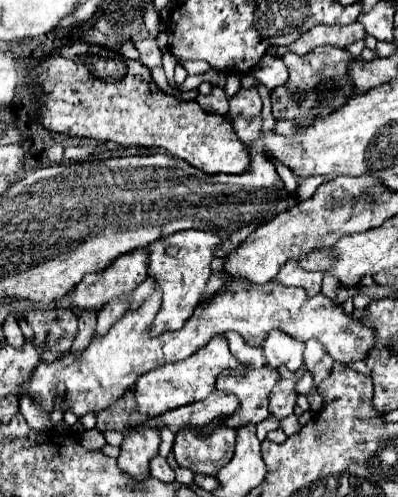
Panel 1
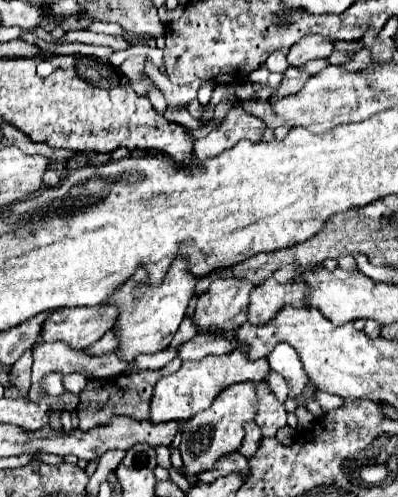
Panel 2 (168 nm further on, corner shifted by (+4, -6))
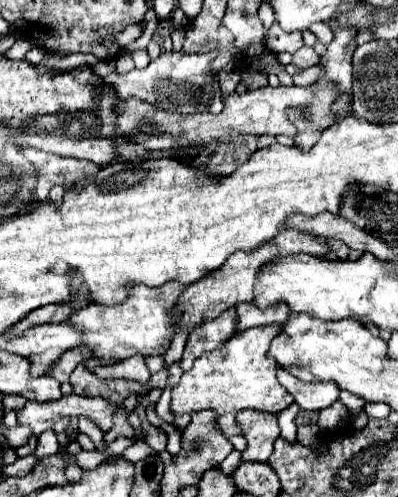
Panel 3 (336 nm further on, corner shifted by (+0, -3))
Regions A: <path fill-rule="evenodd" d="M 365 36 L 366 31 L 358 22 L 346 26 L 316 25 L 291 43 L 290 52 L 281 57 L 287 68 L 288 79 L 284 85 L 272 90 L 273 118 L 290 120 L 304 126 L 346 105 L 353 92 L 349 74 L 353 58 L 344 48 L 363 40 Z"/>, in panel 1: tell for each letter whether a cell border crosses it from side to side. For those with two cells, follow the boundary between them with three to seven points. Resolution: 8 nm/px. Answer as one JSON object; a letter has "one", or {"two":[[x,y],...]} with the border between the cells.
{"A":{"two":[[343,49],[331,44],[323,44],[301,55],[290,52]]}}

